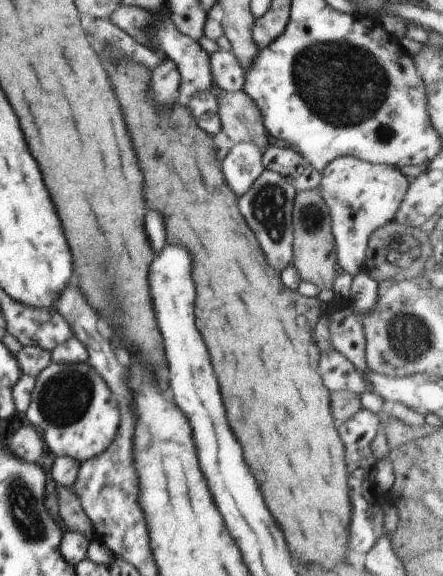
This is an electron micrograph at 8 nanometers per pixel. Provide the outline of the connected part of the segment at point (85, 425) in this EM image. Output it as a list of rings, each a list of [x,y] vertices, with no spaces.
[[[52,362],[36,377],[31,404],[25,411],[44,444],[58,457],[66,456],[85,462],[99,456],[111,446],[111,440],[121,422],[117,398],[107,388],[105,380],[87,362],[83,364],[55,364]]]

